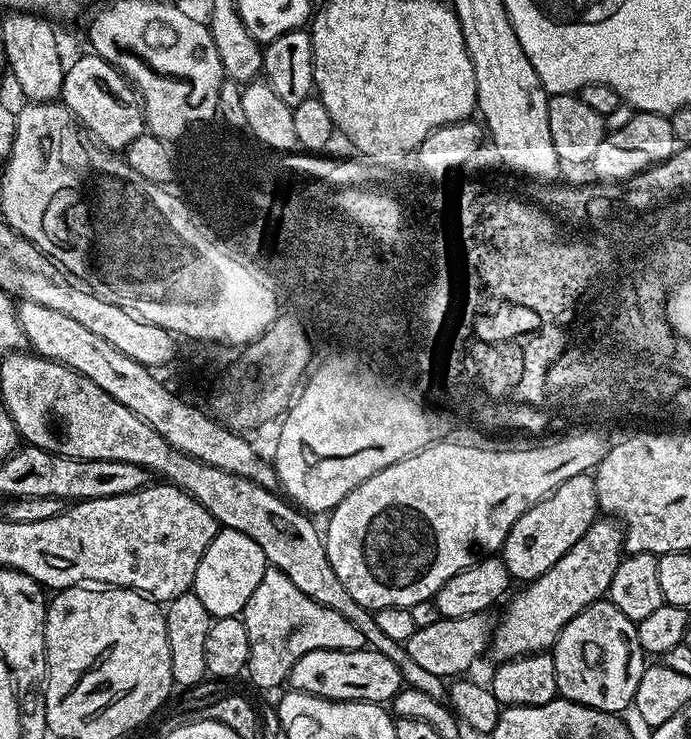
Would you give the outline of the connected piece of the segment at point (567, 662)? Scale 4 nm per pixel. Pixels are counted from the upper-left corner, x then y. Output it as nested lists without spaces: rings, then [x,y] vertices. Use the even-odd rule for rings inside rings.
[[[610,602],[582,610],[558,634],[550,649],[556,675],[556,690],[563,699],[599,712],[624,714],[633,707],[638,682],[646,667],[646,654],[638,642],[637,621],[626,618]]]

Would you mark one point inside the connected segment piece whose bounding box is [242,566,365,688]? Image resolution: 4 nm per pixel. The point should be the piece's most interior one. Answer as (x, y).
(282, 623)

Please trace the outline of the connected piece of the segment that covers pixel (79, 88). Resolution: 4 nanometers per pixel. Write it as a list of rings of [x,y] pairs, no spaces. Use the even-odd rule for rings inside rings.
[[[95,54],[87,55],[78,57],[73,64],[71,61],[65,67],[60,100],[101,148],[127,150],[134,138],[145,135],[146,132],[140,98],[128,79],[110,62]]]

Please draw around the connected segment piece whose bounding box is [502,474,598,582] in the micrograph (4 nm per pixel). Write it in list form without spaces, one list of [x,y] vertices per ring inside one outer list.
[[[591,475],[575,476],[562,486],[558,486],[545,500],[540,500],[514,526],[510,526],[510,534],[506,534],[502,549],[502,559],[506,562],[506,570],[510,570],[513,581],[531,582],[546,574],[582,534],[598,519],[596,503],[596,481]]]

